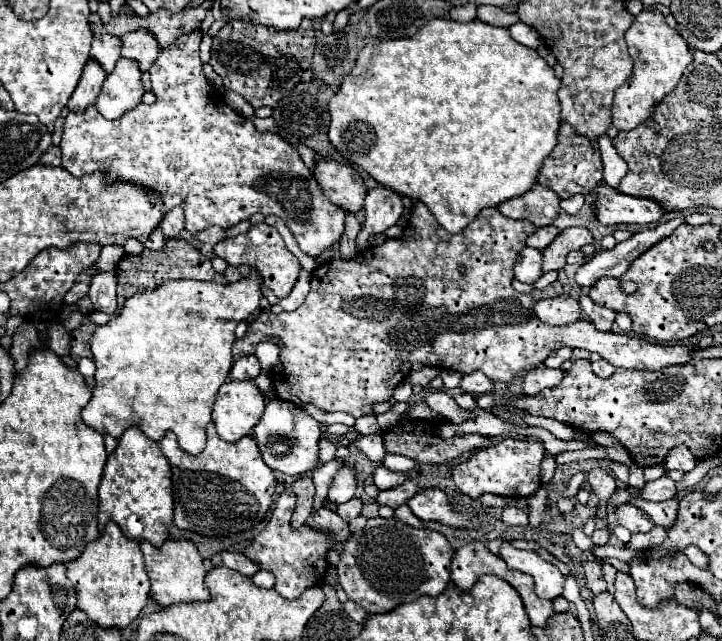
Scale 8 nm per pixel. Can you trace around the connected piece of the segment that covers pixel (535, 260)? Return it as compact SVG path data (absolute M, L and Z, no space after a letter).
M525 248L515 264L515 278L527 284L533 284L543 272L541 272L543 252L537 248Z

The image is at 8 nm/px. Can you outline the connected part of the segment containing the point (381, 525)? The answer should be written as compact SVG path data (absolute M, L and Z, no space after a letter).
M377 516L377 518L369 518L363 530L357 530L355 534L349 536L335 570L339 576L339 584L347 592L349 600L363 606L369 614L383 614L387 610L397 608L399 604L413 602L421 596L439 596L449 584L451 558L453 558L453 548L441 532L433 532L427 528L413 528L395 518L385 520Z

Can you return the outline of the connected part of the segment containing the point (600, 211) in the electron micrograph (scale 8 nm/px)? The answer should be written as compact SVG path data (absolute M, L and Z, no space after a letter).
M603 182L597 186L595 198L595 216L601 224L649 224L657 222L663 216L663 210L657 202L647 198L627 196L619 190L609 190Z

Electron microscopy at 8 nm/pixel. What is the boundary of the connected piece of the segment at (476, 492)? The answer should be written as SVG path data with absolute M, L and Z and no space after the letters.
M501 440L495 446L489 446L477 454L473 454L469 460L457 464L453 468L453 480L457 488L471 496L479 498L487 492L499 494L499 496L515 496L515 498L527 498L541 486L539 478L539 464L545 456L545 448L537 440Z

